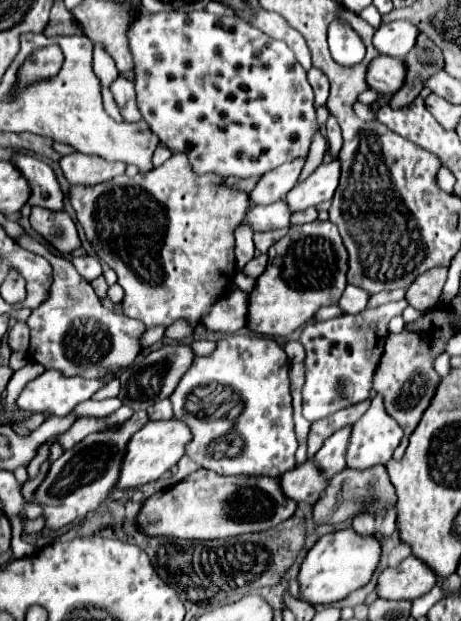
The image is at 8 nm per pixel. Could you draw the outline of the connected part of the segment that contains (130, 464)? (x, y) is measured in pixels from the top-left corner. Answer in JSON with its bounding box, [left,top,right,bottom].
[117,419,191,489]

